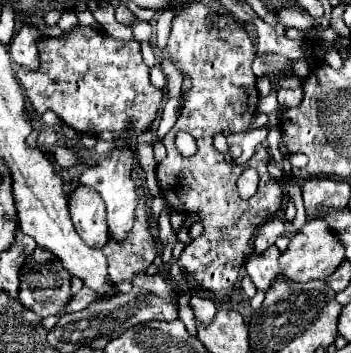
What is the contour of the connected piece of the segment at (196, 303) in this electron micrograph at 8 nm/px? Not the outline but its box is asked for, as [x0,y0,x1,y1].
[189,295,217,323]

